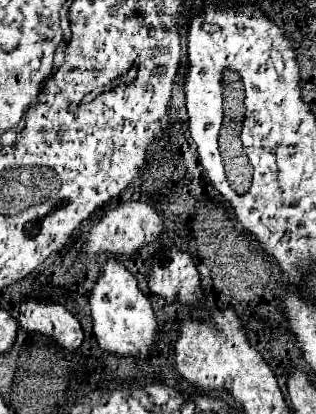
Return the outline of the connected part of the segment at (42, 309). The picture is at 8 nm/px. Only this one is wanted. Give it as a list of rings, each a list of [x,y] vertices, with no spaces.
[[[28,299],[20,307],[18,325],[26,333],[40,333],[54,339],[56,343],[64,343],[64,347],[60,349],[66,351],[78,351],[84,341],[80,323],[62,305],[36,303]]]

